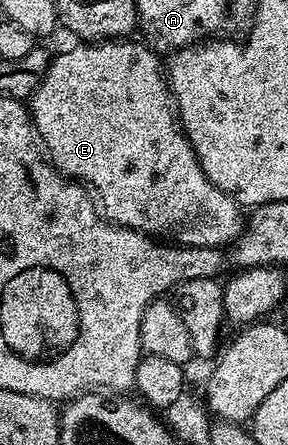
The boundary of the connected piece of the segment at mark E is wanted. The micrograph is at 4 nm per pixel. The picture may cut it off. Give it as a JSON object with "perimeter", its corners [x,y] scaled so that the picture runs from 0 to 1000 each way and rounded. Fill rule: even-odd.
{"perimeter":[[[465,85],[271,94],[260,97],[260,108],[243,108],[233,117],[208,119],[205,126],[191,124],[174,137],[174,153],[153,166],[153,175],[132,187],[132,200],[118,204],[115,216],[97,227],[97,249],[128,312],[142,317],[153,333],[153,321],[160,321],[163,335],[156,333],[156,339],[167,344],[170,366],[184,369],[219,396],[309,418],[333,434],[333,440],[333,429],[340,429],[344,443],[337,440],[337,447],[347,452],[351,474],[385,501],[476,521],[500,521],[563,544],[608,539],[611,546],[649,548],[660,557],[757,557],[767,548],[795,553],[840,524],[847,510],[844,461],[816,454],[792,436],[767,431],[708,391],[701,366],[691,364],[688,348],[677,346],[674,333],[660,324],[660,312],[632,294],[628,276],[611,258],[611,245],[597,231],[597,209],[583,196],[580,173],[569,169],[566,137],[549,137],[545,121],[552,124],[552,119],[531,106],[510,103],[503,97],[493,99],[476,99]]]}

